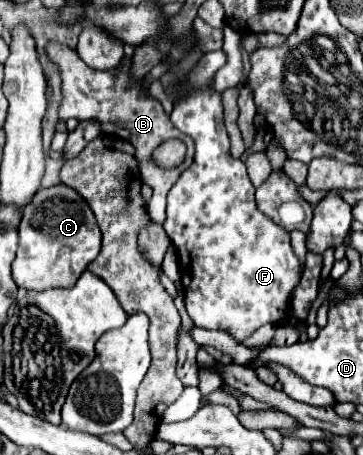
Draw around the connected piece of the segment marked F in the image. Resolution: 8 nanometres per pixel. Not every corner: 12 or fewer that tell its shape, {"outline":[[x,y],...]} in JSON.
{"outline":[[223,51],[201,57],[171,121],[195,161],[163,227],[185,307],[243,341],[285,323],[301,275],[229,153]]}

